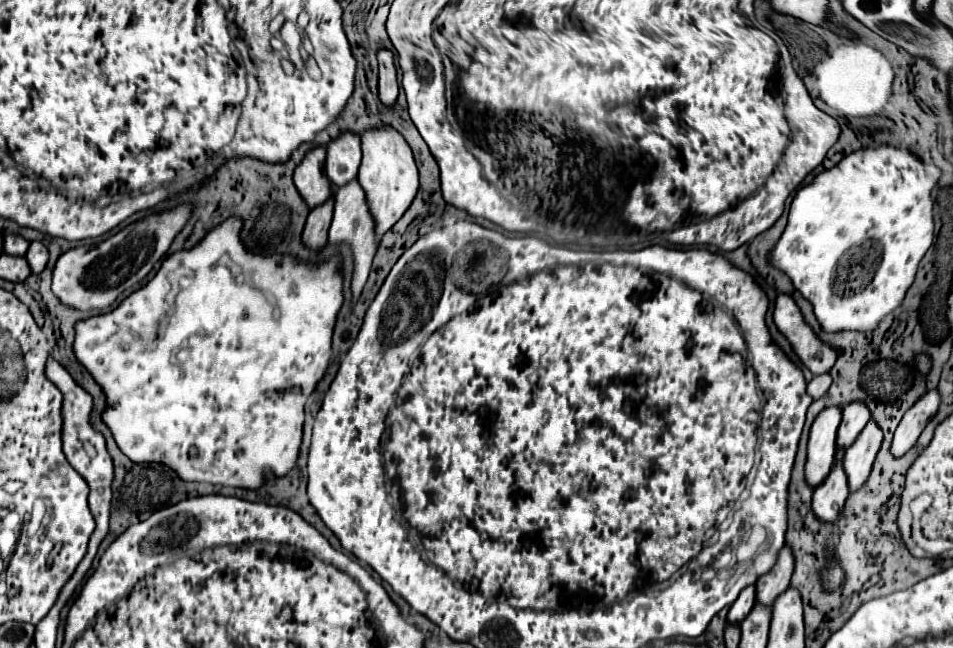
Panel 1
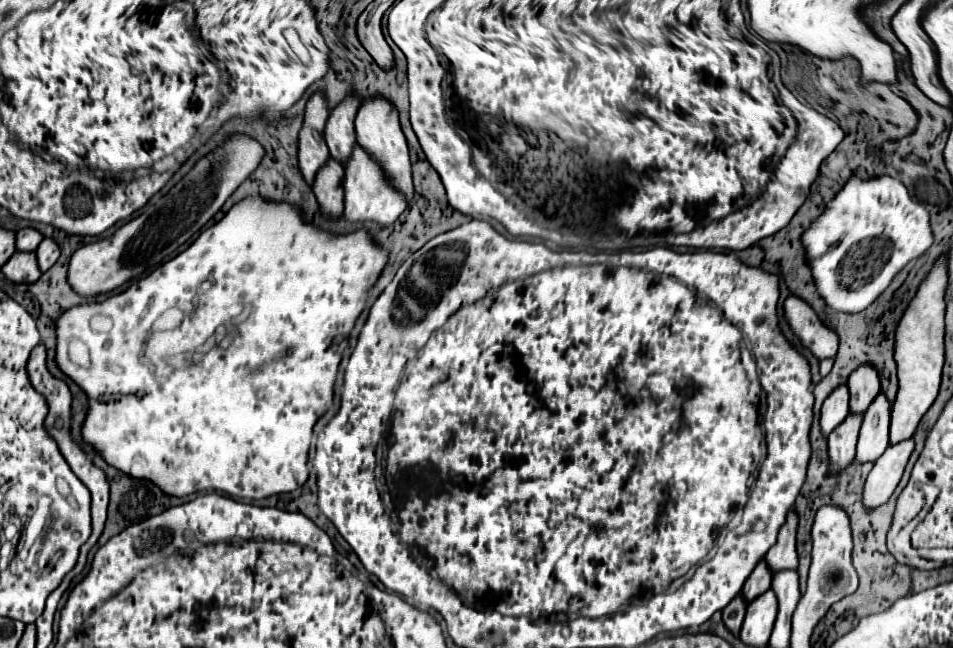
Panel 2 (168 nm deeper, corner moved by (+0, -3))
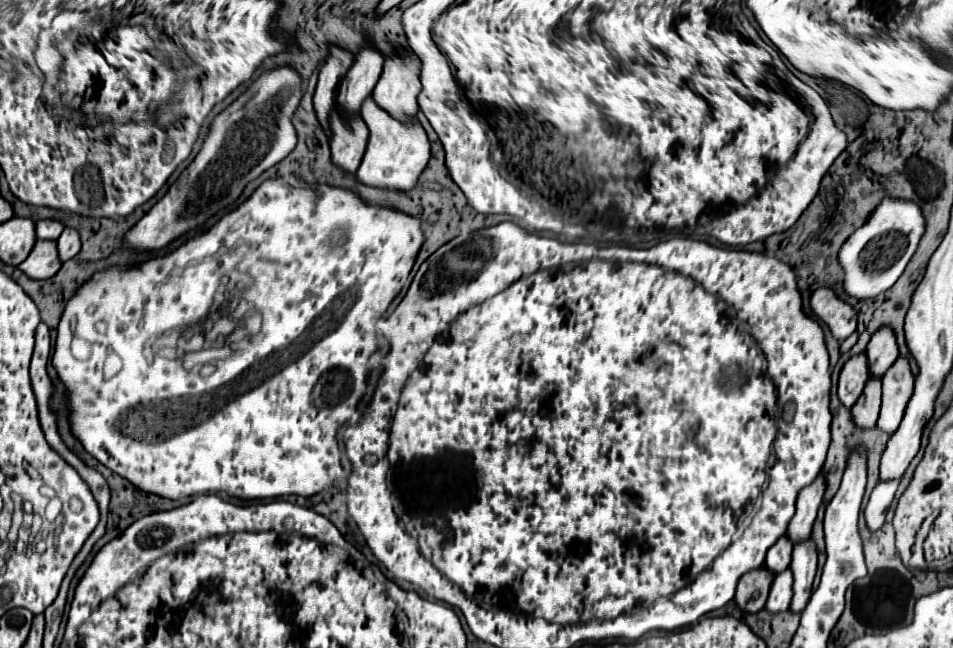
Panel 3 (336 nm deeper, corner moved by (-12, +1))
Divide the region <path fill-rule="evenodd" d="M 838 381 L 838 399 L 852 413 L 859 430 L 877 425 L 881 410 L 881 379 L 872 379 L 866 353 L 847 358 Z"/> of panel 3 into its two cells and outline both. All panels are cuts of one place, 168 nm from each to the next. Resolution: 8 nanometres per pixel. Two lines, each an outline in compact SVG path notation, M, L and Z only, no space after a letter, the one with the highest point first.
M866 353L847 358L841 371L837 387L838 399L844 408L851 410L871 378Z
M869 378L865 389L852 406L852 422L859 430L870 430L877 425L881 410L881 379Z

